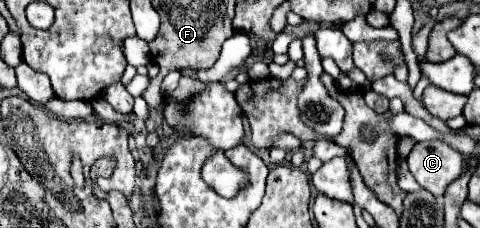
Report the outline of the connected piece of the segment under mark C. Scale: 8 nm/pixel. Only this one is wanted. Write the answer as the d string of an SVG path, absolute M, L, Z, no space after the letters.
M422 141L410 151L408 167L424 189L432 195L444 195L446 187L464 169L463 156L442 141Z

